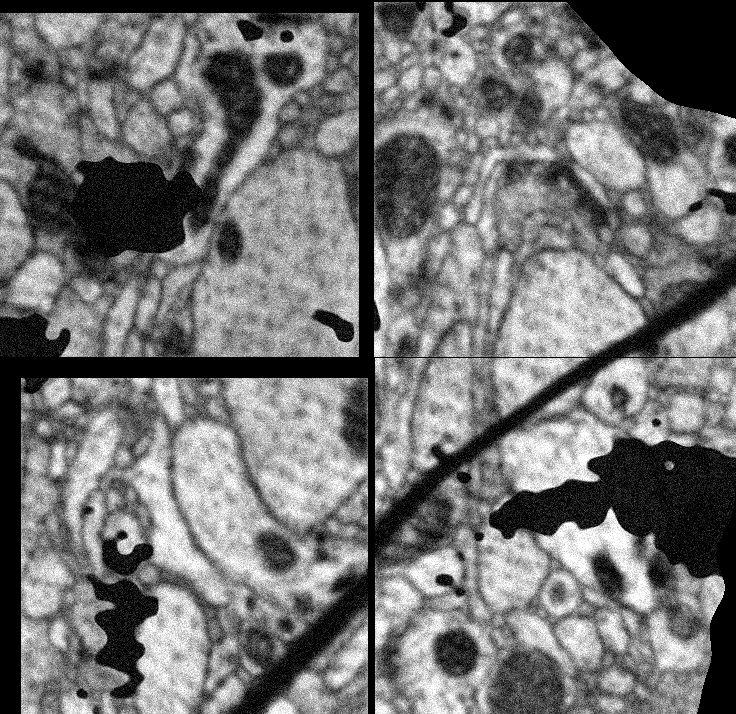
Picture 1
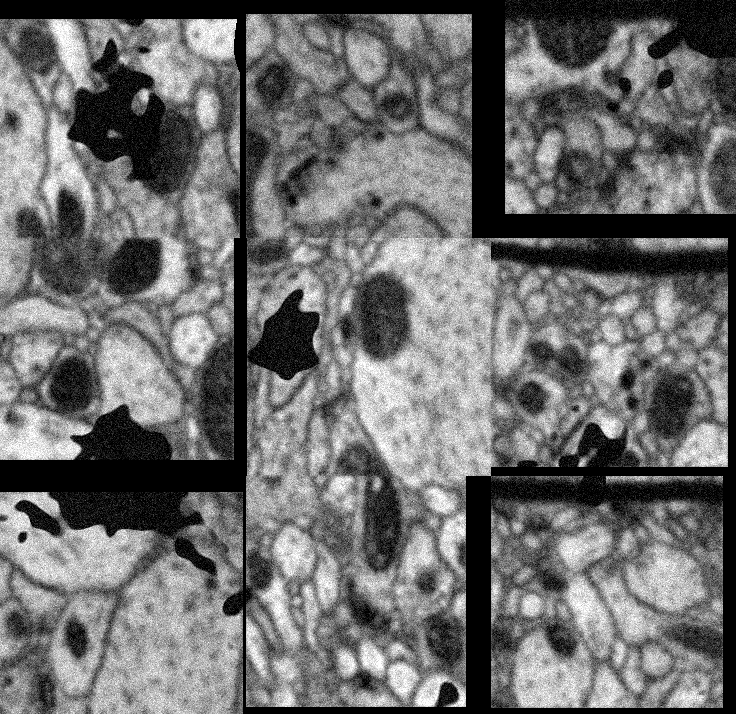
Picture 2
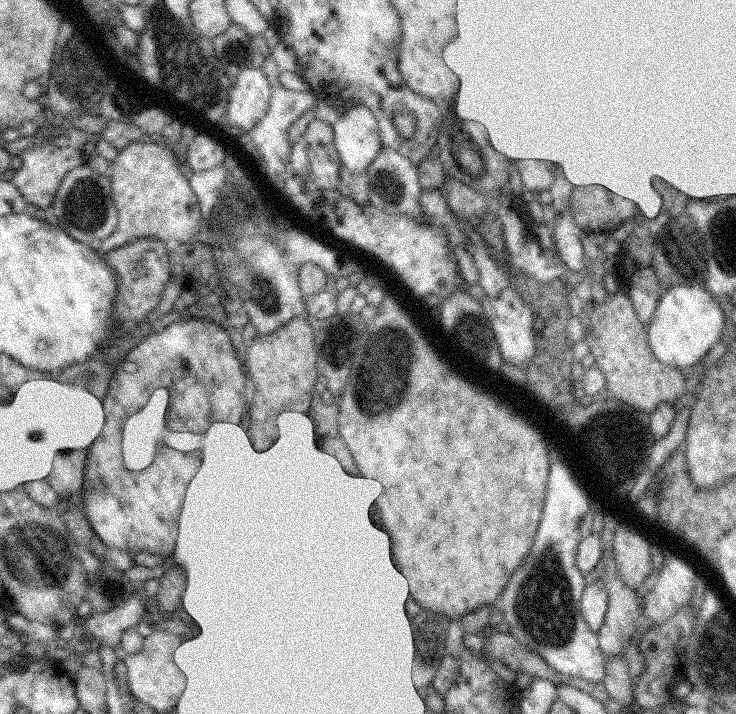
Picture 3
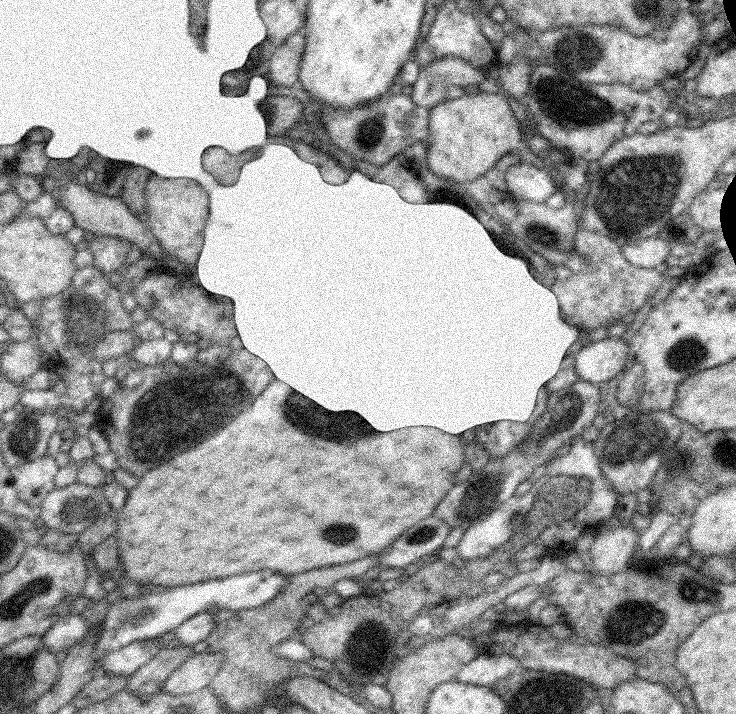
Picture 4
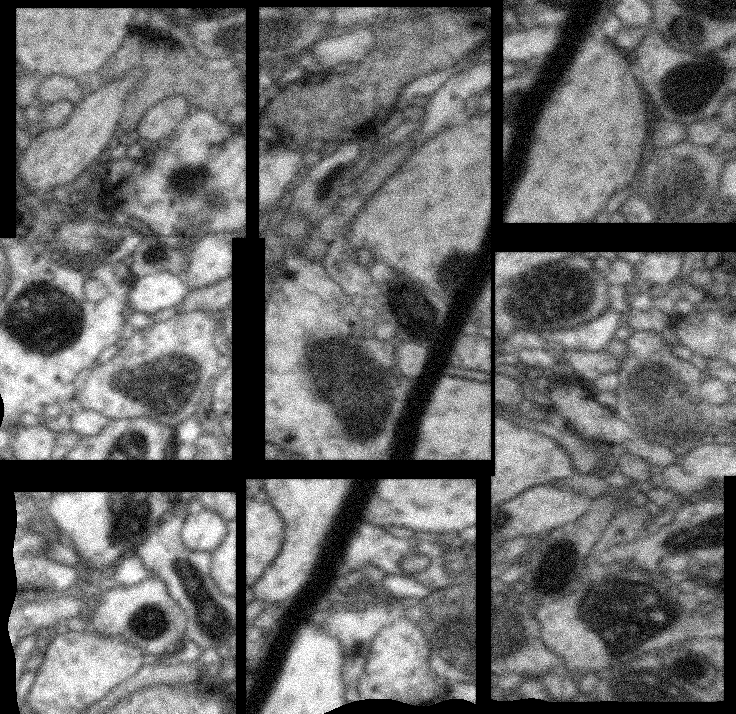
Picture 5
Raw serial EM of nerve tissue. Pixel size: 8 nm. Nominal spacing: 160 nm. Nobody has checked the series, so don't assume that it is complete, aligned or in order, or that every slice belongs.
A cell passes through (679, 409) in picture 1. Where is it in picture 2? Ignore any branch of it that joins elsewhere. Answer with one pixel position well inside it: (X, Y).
(5, 634)

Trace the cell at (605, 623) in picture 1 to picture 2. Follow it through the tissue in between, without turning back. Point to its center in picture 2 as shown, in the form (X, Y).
(3, 386)

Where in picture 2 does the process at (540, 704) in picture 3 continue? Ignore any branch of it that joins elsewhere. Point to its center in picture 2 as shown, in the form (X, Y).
(551, 148)

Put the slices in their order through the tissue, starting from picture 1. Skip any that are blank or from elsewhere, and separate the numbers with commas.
1, 2, 3, 4, 5

